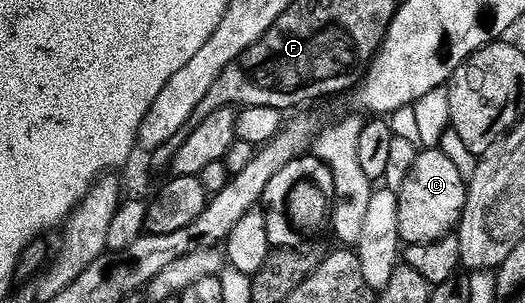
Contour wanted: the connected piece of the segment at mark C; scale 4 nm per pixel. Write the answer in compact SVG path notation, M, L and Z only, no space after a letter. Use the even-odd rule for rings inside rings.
M437 146L420 149L407 174L403 186L396 188L397 229L405 244L431 242L440 236L450 235L456 229L464 209L466 177L461 176L454 162Z

